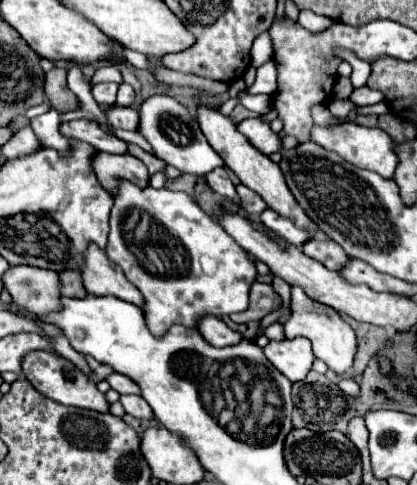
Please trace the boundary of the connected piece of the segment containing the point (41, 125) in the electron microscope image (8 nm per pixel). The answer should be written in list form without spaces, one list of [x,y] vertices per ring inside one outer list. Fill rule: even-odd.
[[[54,108],[42,116],[32,118],[32,130],[34,130],[36,138],[40,140],[40,144],[46,148],[56,148],[56,152],[60,152],[60,156],[68,156],[72,152],[72,146],[70,146],[68,138],[60,136],[58,124],[60,124],[60,114]]]

